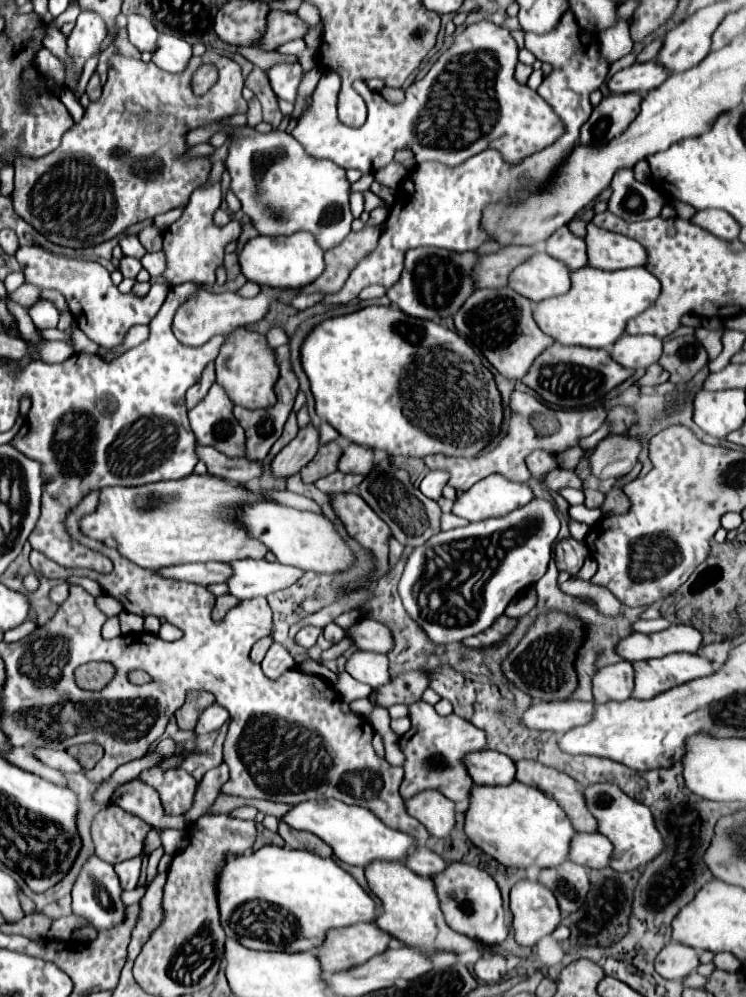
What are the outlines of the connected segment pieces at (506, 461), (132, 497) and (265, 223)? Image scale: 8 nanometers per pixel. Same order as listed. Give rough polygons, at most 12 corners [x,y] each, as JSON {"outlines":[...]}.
{"outlines":[[[513,391],[509,433],[477,457],[429,455],[467,491],[493,473],[525,483],[525,457],[577,447],[607,419],[603,405],[553,411]],[[209,473],[105,487],[81,519],[145,569],[263,559],[223,509],[269,501]],[[227,127],[229,189],[259,235],[351,233],[343,167],[285,131]]]}

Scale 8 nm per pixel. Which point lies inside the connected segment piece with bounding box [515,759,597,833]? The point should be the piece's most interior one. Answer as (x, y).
(557, 785)

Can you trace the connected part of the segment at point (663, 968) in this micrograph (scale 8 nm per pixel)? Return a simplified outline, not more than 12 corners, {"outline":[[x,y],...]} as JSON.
{"outline":[[665,945],[655,957],[655,971],[681,981],[699,967],[697,951]]}

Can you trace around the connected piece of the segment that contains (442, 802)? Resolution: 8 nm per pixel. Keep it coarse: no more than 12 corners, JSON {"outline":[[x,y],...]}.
{"outline":[[435,789],[403,799],[433,837],[455,825],[455,803]]}

